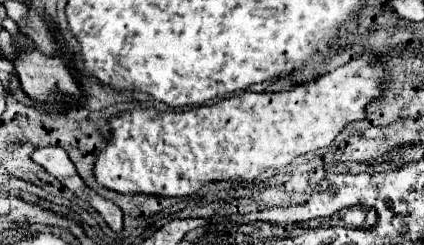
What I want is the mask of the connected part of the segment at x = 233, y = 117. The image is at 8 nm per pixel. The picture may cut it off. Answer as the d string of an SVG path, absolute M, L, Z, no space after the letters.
M364 54L328 74L318 76L308 84L300 84L276 94L242 92L224 98L210 106L200 106L188 112L156 112L156 110L130 110L110 120L112 140L106 150L96 158L94 174L96 182L104 188L122 194L156 194L156 196L188 196L202 184L212 180L242 178L256 180L260 172L268 168L284 168L296 156L328 146L348 122L366 118L364 110L372 98L380 98L380 82L384 78L382 68L372 68L372 54Z

